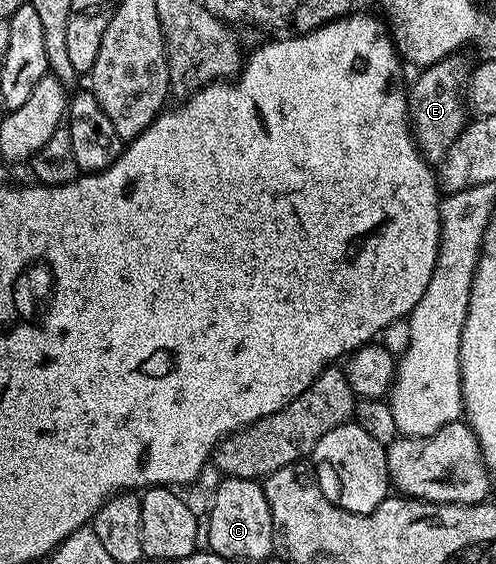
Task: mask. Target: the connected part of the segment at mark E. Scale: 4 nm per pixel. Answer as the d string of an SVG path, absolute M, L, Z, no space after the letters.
M465 53L451 54L437 64L424 68L419 74L421 76L414 83L412 80L408 88L409 126L413 128L413 140L417 142L417 148L430 165L440 164L467 124L467 103L462 96L461 99L457 96L457 90L460 87L462 90L470 67L471 62Z

